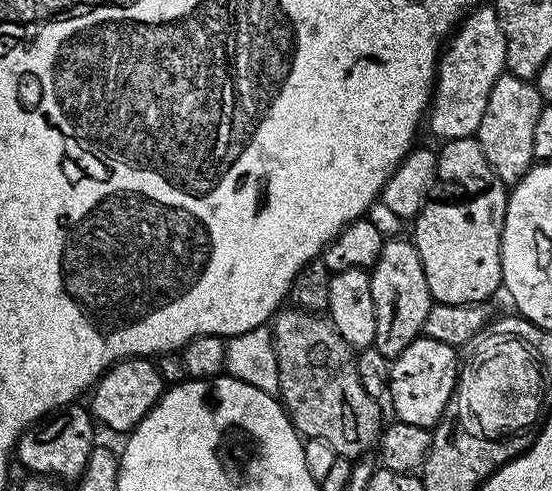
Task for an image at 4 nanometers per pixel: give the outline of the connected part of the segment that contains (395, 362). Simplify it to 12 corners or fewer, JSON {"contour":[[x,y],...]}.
{"contour":[[420,335],[390,361],[394,419],[434,429],[461,356]]}

